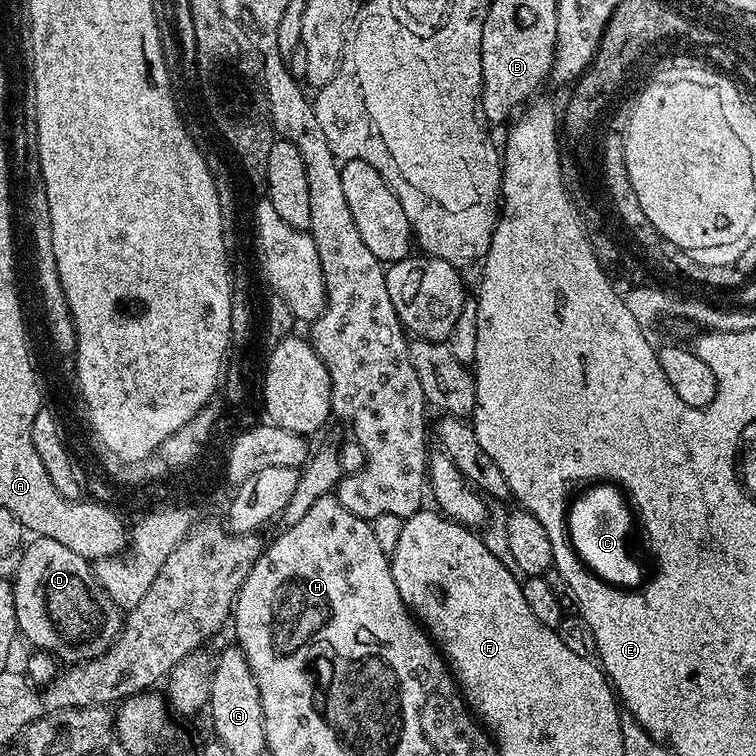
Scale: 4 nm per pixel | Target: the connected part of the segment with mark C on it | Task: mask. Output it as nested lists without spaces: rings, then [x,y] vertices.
[[[596,482],[585,488],[588,489],[577,500],[575,497],[571,501],[567,511],[566,532],[572,546],[581,561],[601,580],[629,590],[635,589],[645,579],[636,544],[632,541],[632,535],[638,532],[637,513],[615,483]]]

